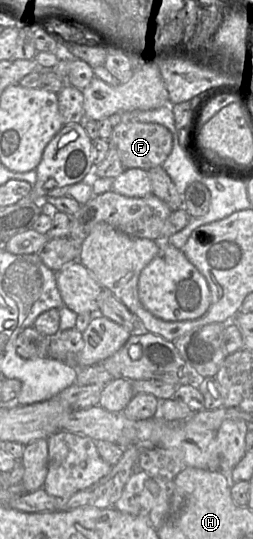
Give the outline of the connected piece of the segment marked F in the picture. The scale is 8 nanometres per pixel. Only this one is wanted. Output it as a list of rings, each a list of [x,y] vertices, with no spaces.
[[[121,121],[108,141],[109,148],[116,148],[124,169],[162,166],[173,147],[169,129],[152,122]]]

